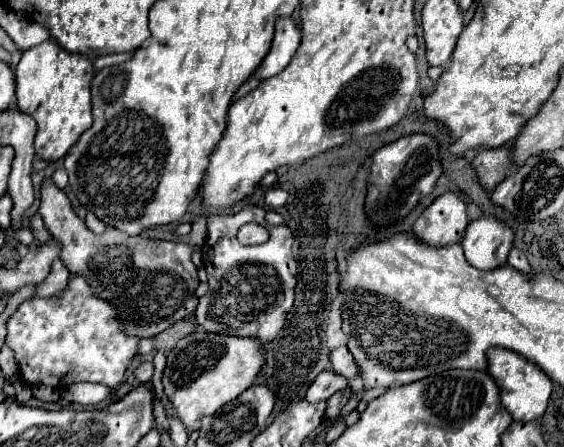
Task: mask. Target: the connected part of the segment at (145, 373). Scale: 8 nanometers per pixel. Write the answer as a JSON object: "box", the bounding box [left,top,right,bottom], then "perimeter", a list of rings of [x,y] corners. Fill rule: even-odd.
{"box":[133,362,153,384],"perimeter":[[[141,362],[141,364],[135,368],[133,374],[135,374],[135,380],[137,380],[139,384],[149,382],[151,376],[153,376],[153,362]]]}

